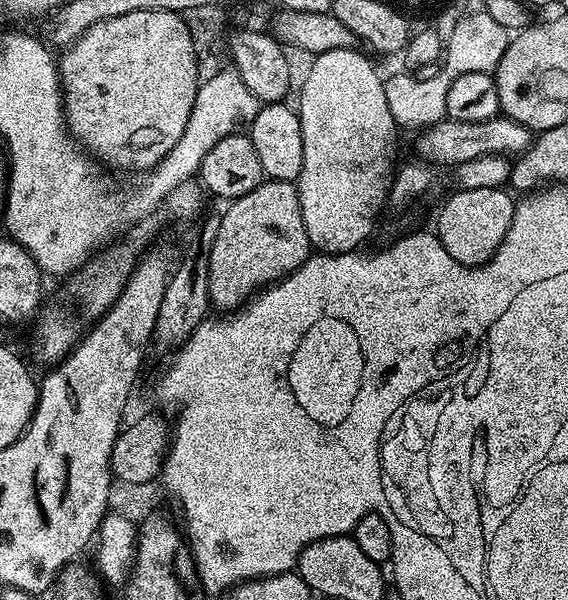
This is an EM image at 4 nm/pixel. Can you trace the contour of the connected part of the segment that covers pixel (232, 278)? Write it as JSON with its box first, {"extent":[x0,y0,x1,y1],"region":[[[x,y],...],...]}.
{"extent":[210,179,314,309],"region":[[[268,179],[257,185],[254,189],[250,189],[250,193],[246,193],[242,197],[231,200],[225,207],[228,208],[226,208],[225,211],[222,211],[222,214],[220,215],[218,233],[214,237],[214,245],[210,249],[210,297],[215,306],[228,307],[227,309],[239,309],[261,289],[277,283],[279,279],[284,279],[291,271],[297,271],[300,266],[308,260],[309,255],[313,254],[314,248],[310,241],[310,237],[306,233],[306,221],[302,221],[300,192],[295,182],[287,183],[286,181],[278,181],[277,179]]]}

